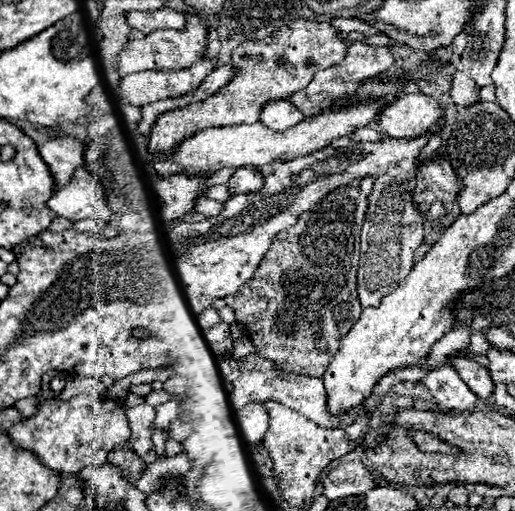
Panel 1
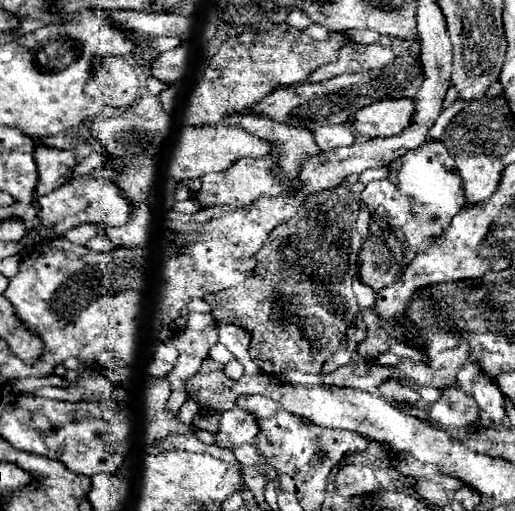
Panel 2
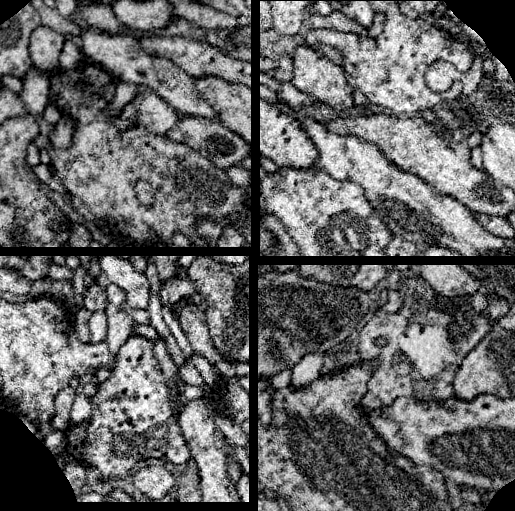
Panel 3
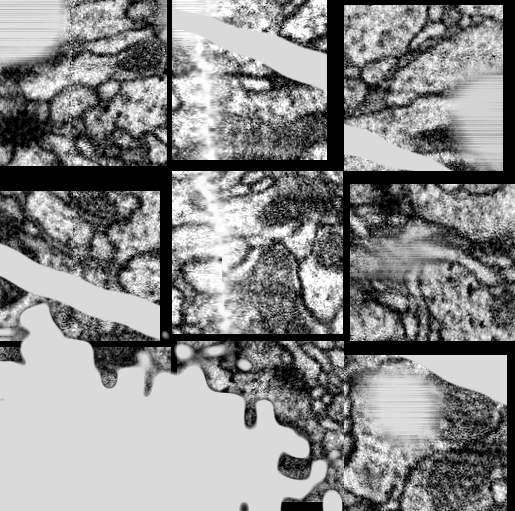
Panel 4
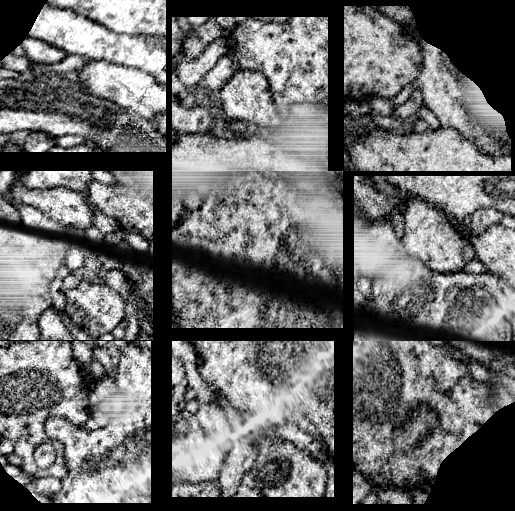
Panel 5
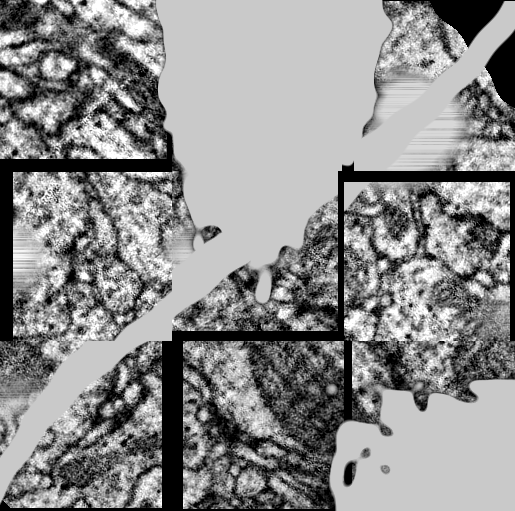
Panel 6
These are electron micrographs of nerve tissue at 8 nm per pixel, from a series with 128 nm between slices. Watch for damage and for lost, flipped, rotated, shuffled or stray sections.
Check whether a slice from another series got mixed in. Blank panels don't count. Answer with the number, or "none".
none

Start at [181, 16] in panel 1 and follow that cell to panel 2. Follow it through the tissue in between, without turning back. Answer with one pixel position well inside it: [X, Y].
[161, 25]

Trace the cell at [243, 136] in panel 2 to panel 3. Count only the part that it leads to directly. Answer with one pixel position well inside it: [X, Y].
[274, 135]

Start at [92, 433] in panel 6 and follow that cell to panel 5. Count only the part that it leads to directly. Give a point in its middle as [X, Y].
[96, 421]

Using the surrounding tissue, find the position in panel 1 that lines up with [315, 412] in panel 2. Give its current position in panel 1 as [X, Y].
[311, 412]

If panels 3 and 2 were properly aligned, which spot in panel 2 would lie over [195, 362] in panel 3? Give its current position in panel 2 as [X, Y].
[294, 369]

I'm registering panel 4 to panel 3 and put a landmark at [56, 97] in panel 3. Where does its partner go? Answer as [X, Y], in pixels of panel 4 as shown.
[6, 148]

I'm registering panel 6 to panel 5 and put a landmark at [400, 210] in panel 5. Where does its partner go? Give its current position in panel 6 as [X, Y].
[423, 220]

